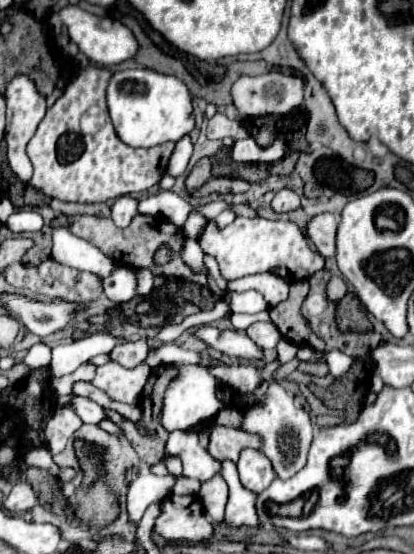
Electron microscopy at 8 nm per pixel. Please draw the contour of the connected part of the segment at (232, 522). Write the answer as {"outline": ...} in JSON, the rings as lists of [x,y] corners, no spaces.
{"outline":[[[233,461],[221,463],[221,475],[229,485],[229,499],[225,507],[225,523],[229,527],[257,527],[257,513],[255,513],[255,499],[257,495],[247,491],[237,475],[237,465]]]}

